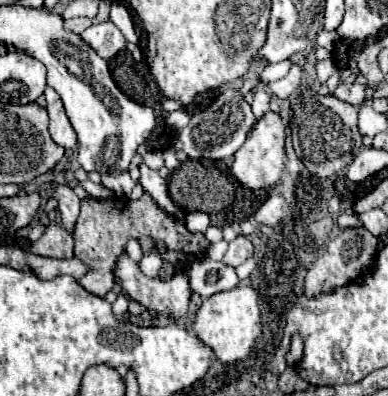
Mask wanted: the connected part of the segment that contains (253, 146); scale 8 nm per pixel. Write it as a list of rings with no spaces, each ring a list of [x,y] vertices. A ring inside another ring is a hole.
[[[267,111],[261,119],[257,119],[251,133],[247,133],[247,141],[235,153],[235,161],[233,161],[231,171],[237,177],[237,181],[243,183],[247,189],[273,187],[283,177],[285,161],[287,161],[287,155],[285,155],[285,127],[281,123],[279,113]]]

